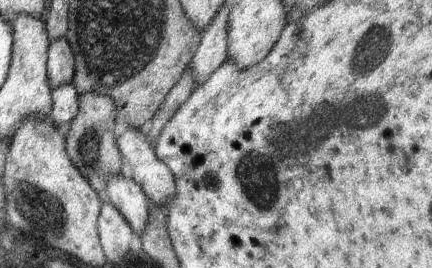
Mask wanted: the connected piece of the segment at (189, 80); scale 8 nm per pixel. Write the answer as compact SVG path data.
M185 69L181 81L177 82L177 85L173 86L173 89L167 93L163 105L157 110L157 113L153 115L151 119L150 127L146 129L147 141L154 146L161 135L161 131L165 129L165 125L171 121L173 114L181 107L185 105L185 101L189 99L189 95L193 91L193 83L195 83L195 77L191 73L191 69Z

